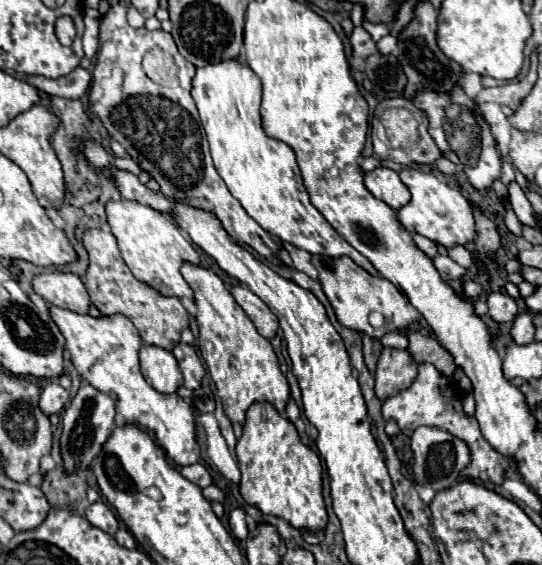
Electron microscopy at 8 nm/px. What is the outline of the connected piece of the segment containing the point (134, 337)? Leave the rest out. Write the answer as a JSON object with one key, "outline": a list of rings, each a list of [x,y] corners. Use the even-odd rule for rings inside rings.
{"outline":[[[48,303],[48,311],[66,339],[66,347],[72,353],[76,371],[96,389],[116,395],[116,425],[138,423],[146,431],[154,433],[158,445],[176,465],[196,463],[200,459],[200,449],[194,437],[196,429],[192,407],[190,403],[184,403],[176,393],[160,393],[144,381],[138,365],[142,339],[134,323],[120,313],[110,317],[90,317],[56,307],[52,303]]]}

